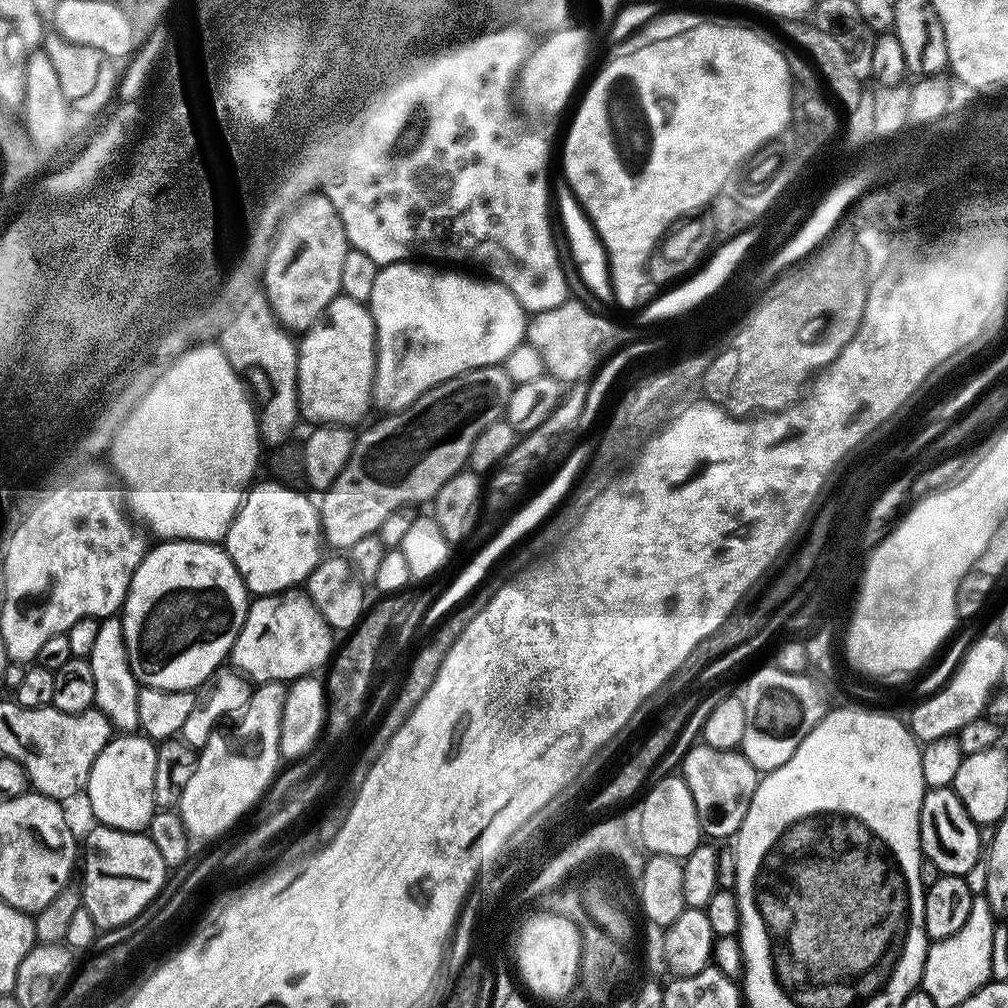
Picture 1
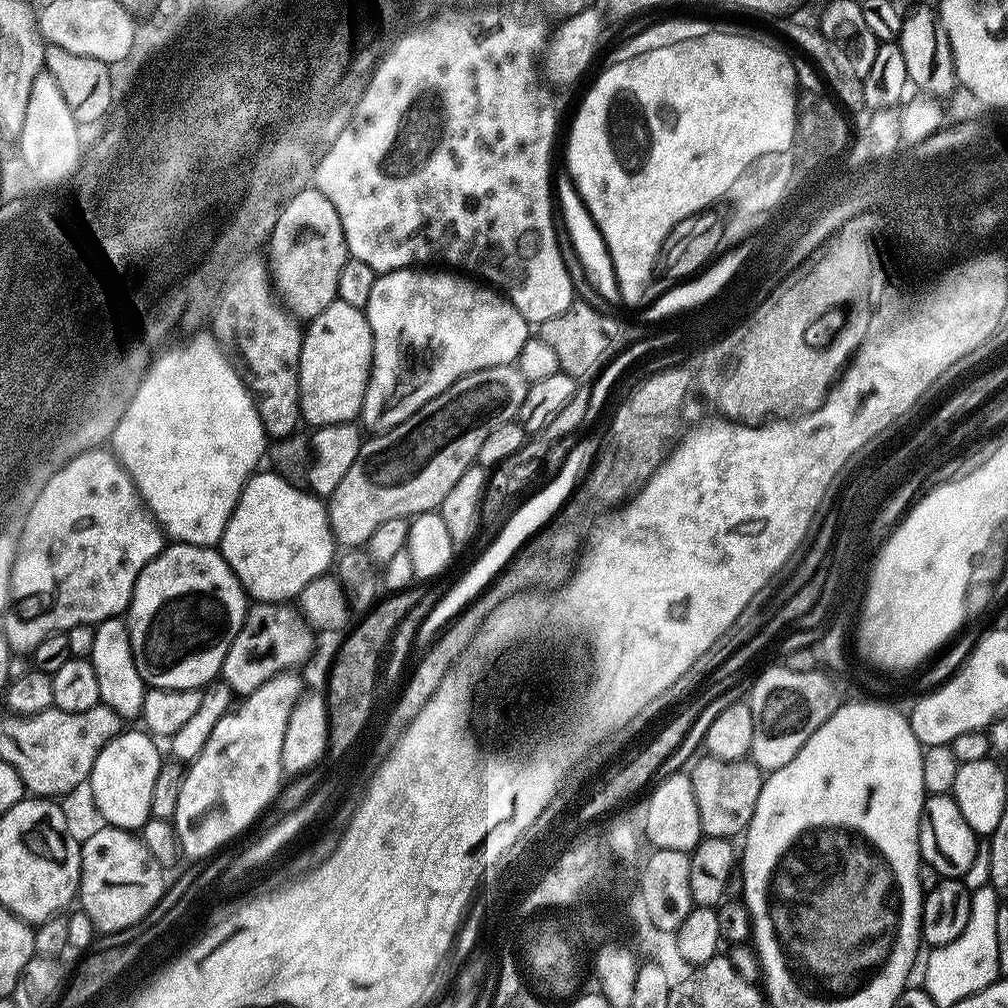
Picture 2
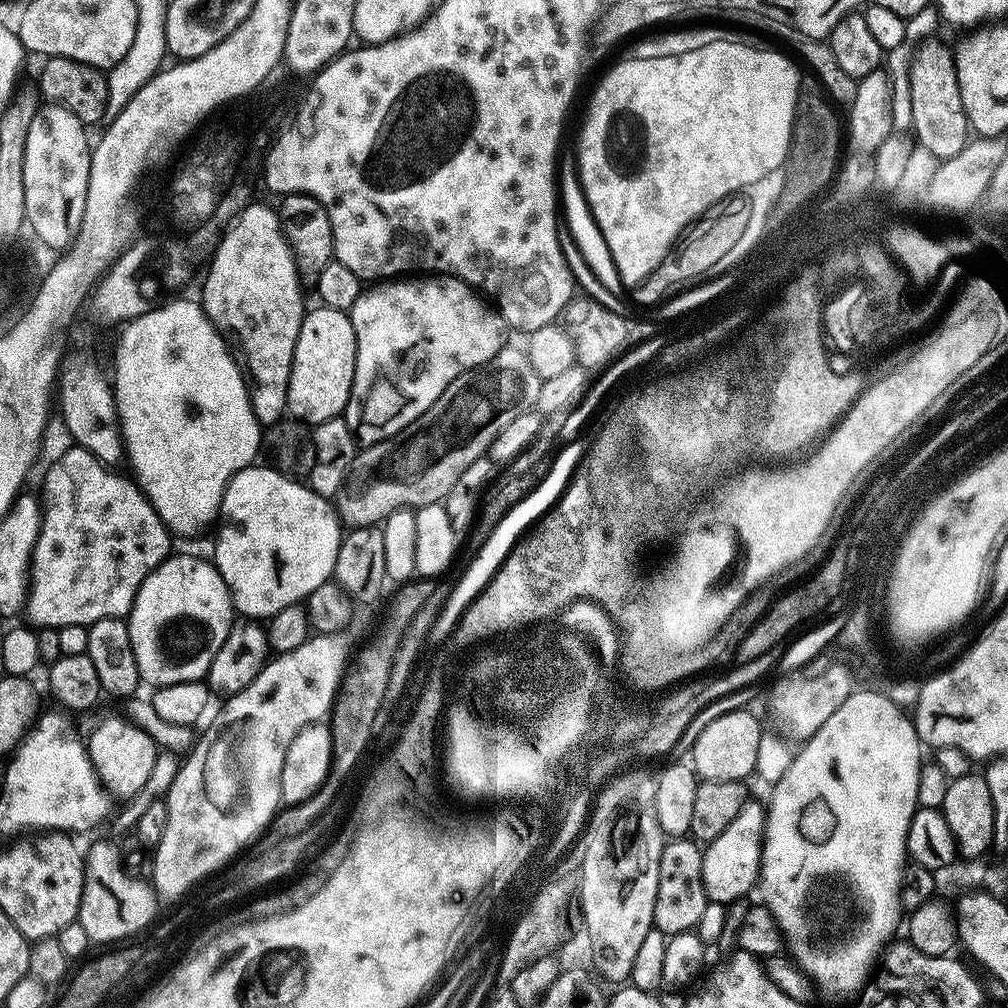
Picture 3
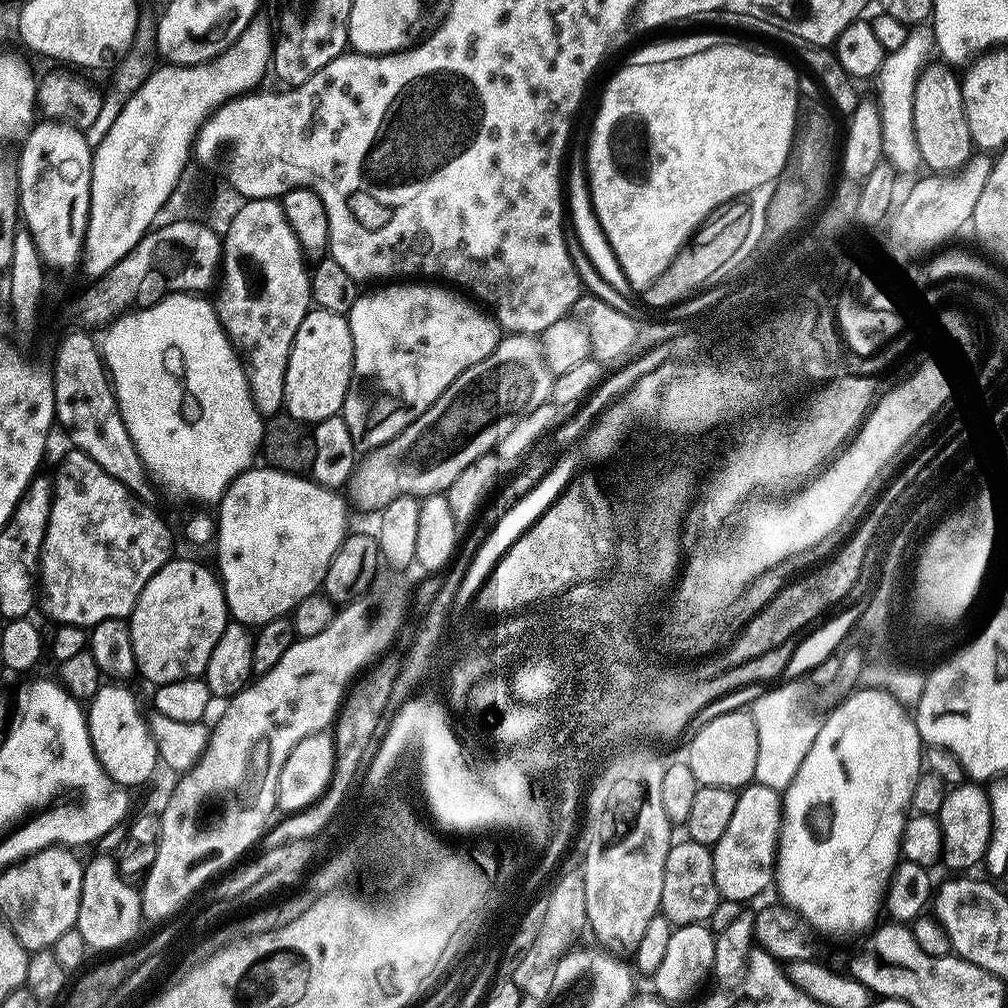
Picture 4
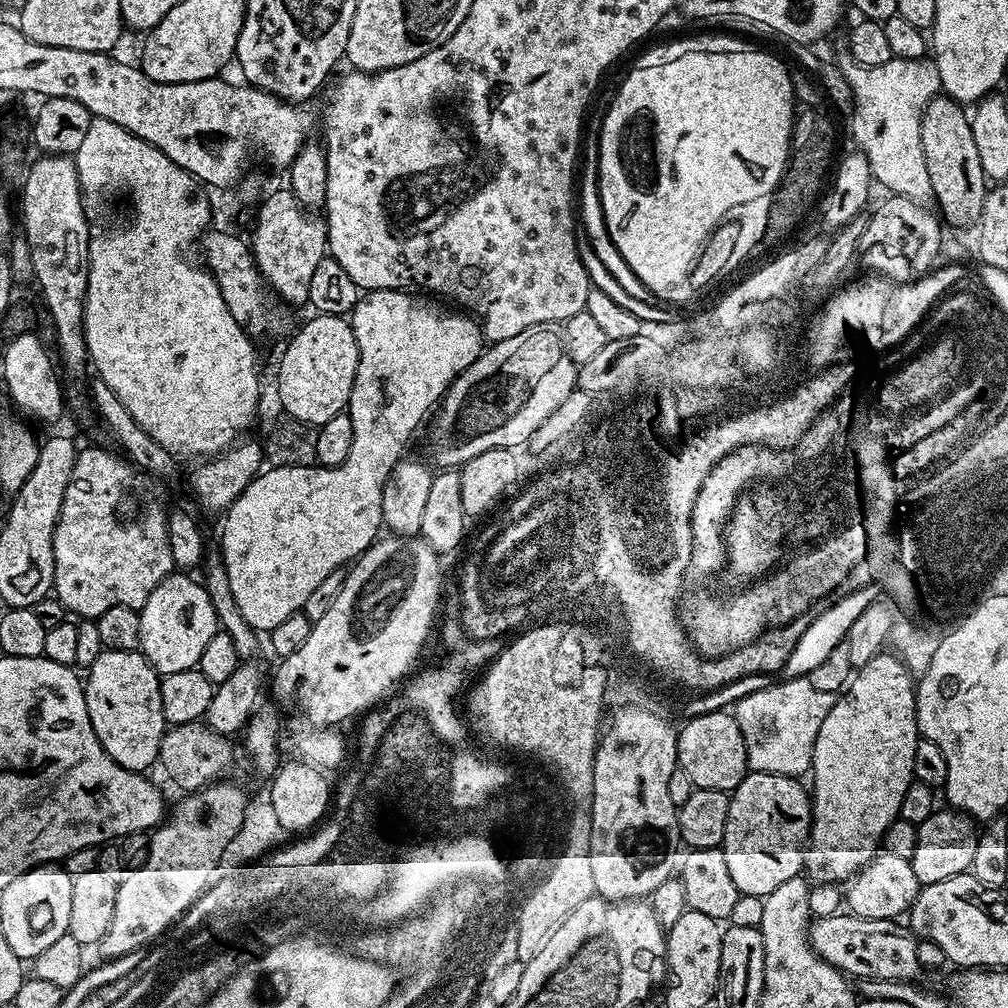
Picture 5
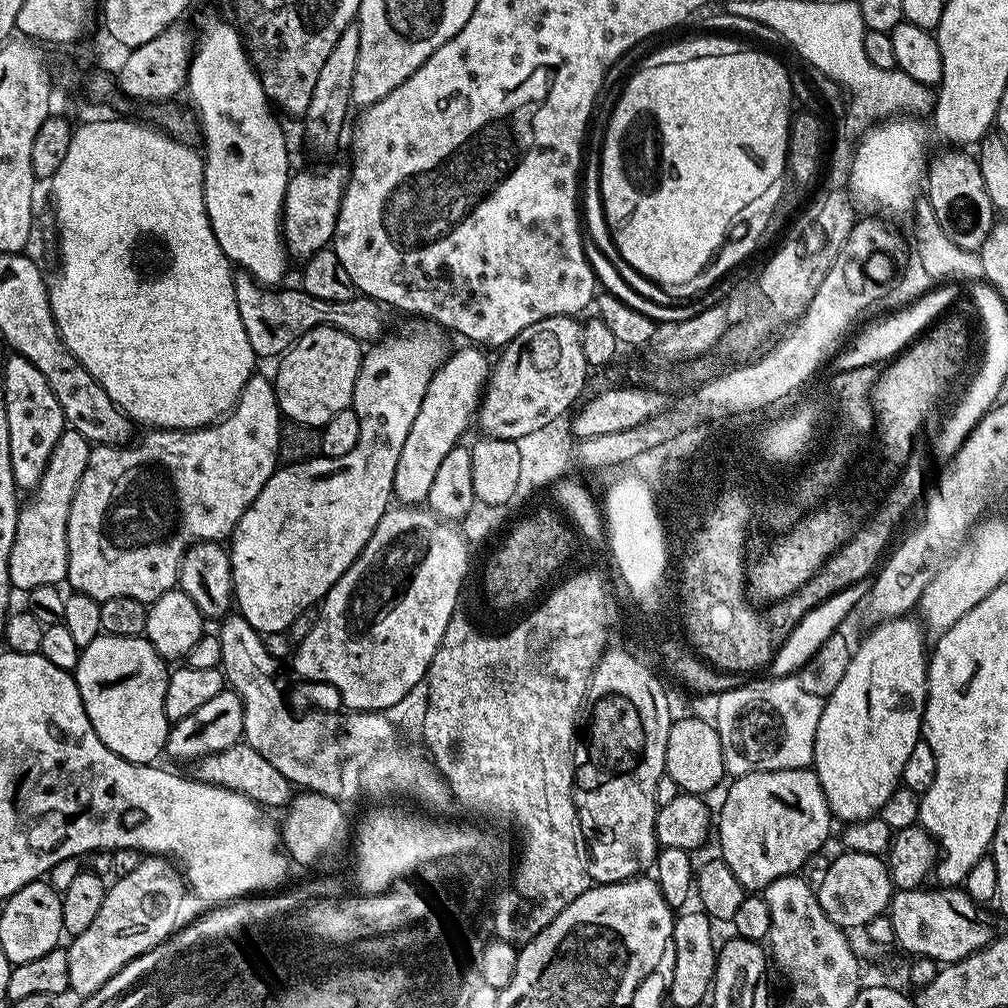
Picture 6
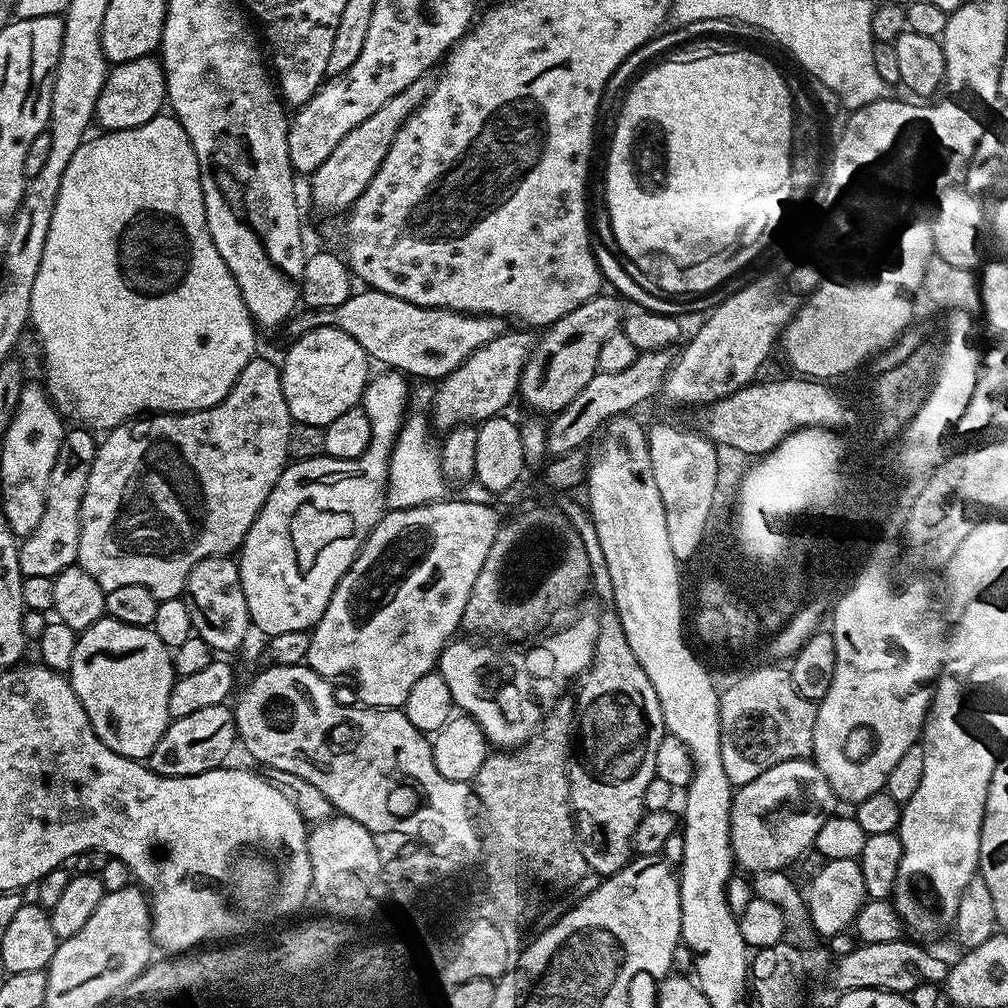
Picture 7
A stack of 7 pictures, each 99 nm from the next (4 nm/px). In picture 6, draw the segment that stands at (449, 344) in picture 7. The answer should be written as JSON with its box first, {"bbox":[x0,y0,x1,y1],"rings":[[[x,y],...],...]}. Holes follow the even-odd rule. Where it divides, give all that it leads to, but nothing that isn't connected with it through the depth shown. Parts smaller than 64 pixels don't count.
{"bbox":[234,270,385,358],"rings":[[[243,270],[237,271],[234,279],[238,314],[242,314],[246,338],[250,338],[250,346],[258,358],[283,357],[293,344],[315,328],[337,328],[361,342],[376,342],[385,335],[385,309],[377,301],[369,300],[366,296],[357,295],[346,302],[322,302],[322,298],[314,298],[300,286],[273,290],[260,284]]]}

